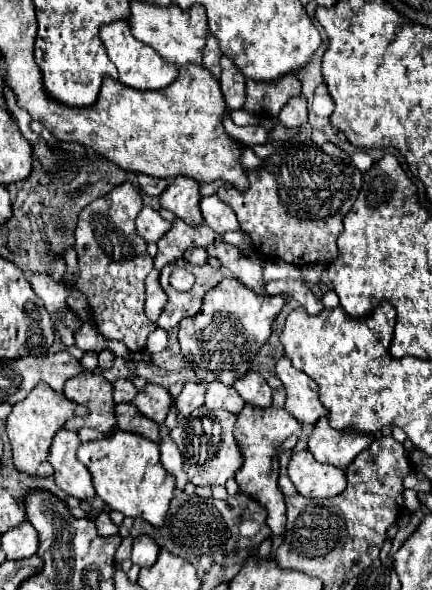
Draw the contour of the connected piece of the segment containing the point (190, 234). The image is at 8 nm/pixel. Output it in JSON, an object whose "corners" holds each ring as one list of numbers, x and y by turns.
{"corners":[[175,218,171,230,157,242,159,252,153,260,155,270,163,270,183,256,187,248,205,248,207,244,221,242,221,234,211,230,209,226,187,226,179,218]]}

